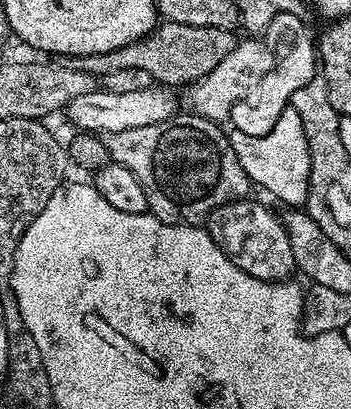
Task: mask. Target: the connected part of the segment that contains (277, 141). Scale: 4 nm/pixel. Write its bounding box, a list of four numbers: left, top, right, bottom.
[231,110,310,208]

